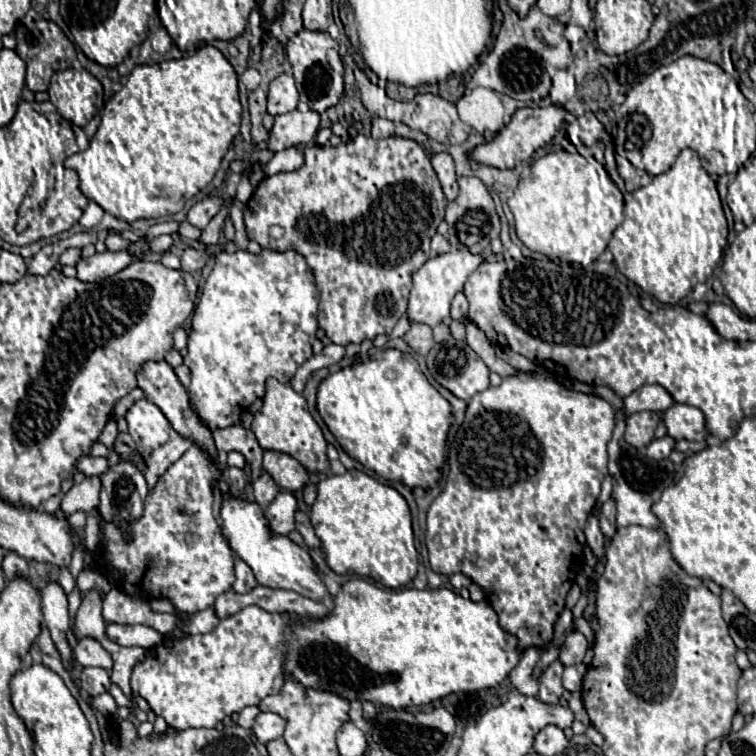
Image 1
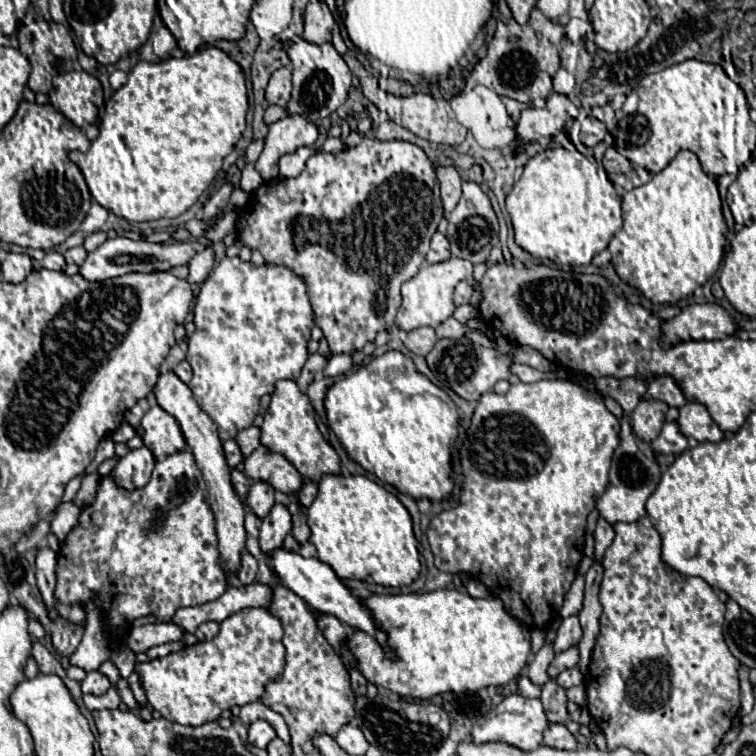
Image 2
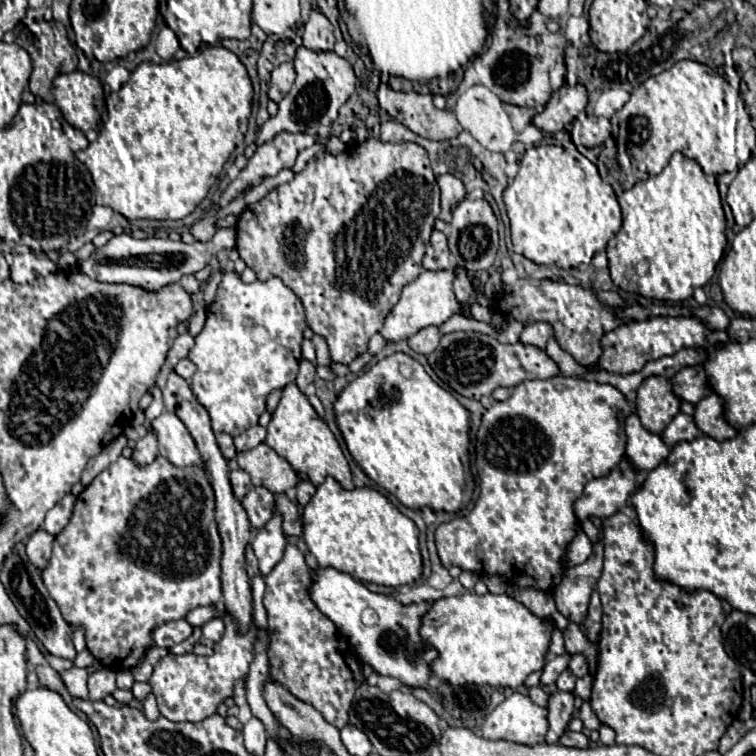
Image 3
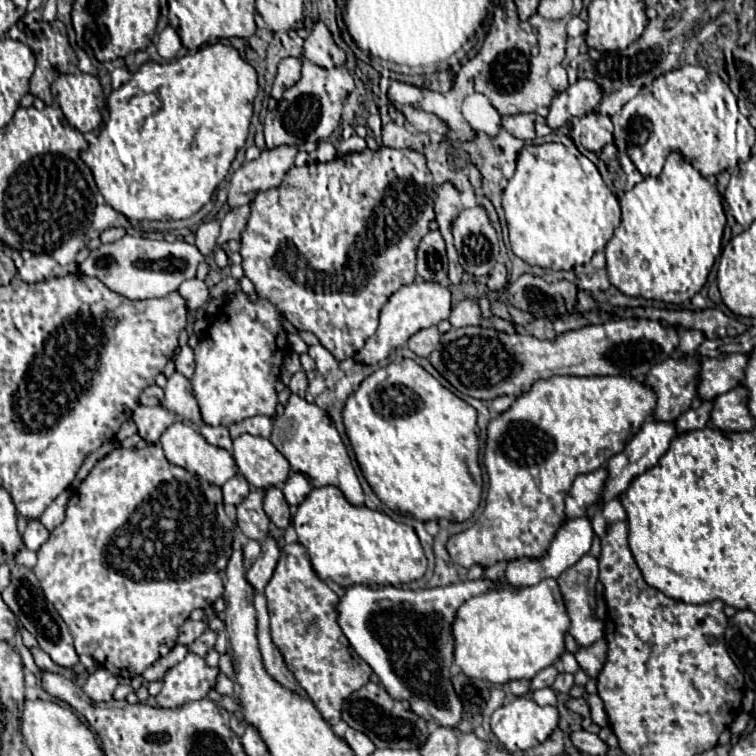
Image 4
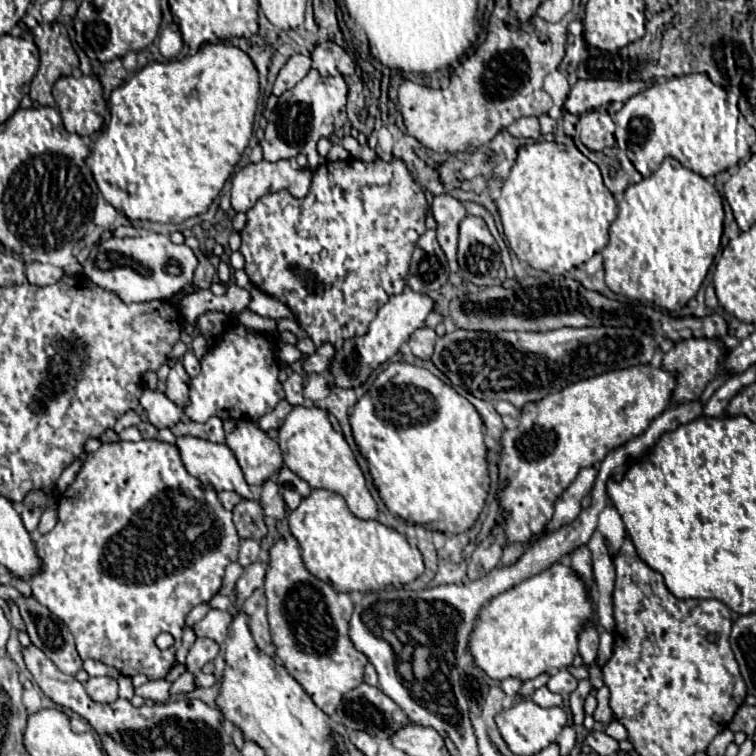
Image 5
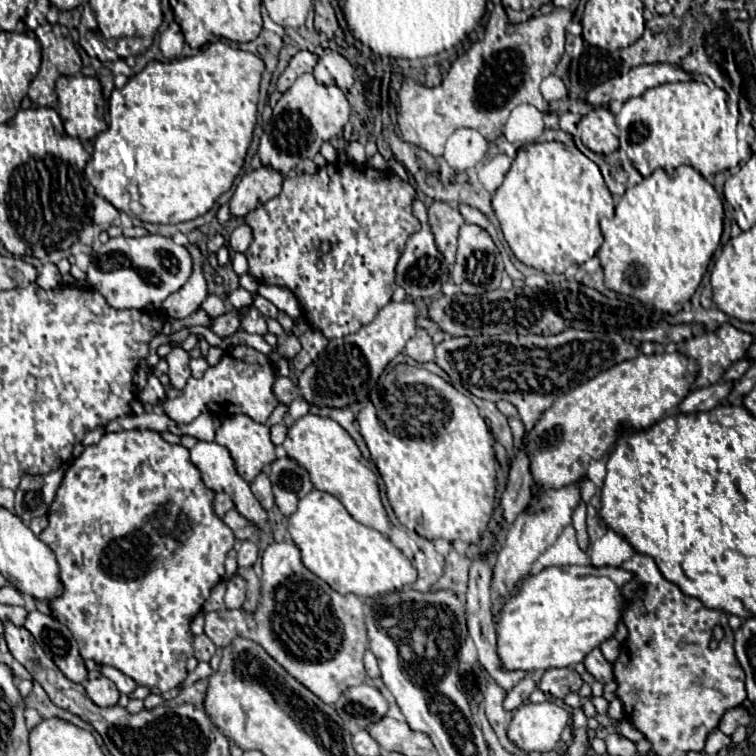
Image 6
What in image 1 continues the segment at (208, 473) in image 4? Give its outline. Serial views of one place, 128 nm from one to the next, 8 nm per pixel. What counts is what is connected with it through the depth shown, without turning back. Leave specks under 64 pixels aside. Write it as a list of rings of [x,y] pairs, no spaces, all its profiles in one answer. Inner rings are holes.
[[[138,400],[126,414],[128,432],[142,452],[156,450],[170,438],[170,422],[160,408],[148,400]]]

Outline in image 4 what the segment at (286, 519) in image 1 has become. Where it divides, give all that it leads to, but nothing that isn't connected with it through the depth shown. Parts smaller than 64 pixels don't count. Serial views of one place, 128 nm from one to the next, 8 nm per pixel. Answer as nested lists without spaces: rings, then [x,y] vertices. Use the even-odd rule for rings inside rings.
[[[266,538],[262,542],[262,552],[258,556],[258,560],[252,564],[252,568],[246,572],[246,580],[252,584],[252,588],[256,592],[262,592],[264,586],[268,584],[268,580],[272,578],[272,572],[276,568],[280,556],[280,548],[272,538]]]

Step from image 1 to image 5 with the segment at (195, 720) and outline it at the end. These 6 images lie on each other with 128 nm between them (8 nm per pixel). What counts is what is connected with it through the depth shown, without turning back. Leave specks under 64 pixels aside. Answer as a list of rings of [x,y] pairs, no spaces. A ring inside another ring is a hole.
[[[186,672],[186,674],[182,674],[180,678],[176,678],[176,680],[174,680],[170,694],[178,694],[178,692],[190,692],[192,688],[194,688],[194,678],[192,678],[192,674],[190,674],[190,672]]]

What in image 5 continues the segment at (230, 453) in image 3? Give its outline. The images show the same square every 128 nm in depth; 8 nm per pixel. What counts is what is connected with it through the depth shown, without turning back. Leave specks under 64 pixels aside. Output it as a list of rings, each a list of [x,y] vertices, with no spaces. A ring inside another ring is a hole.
[[[212,416],[208,422],[203,424],[190,422],[190,424],[184,424],[183,422],[177,423],[172,432],[175,436],[196,436],[196,438],[204,438],[204,440],[210,440],[210,442],[224,442],[226,440],[226,432],[222,428],[222,420]]]

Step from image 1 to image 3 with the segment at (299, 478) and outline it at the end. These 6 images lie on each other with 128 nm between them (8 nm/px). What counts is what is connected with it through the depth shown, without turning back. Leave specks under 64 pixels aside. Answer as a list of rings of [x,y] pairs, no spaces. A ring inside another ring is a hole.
[[[268,444],[236,454],[238,466],[250,474],[254,486],[264,486],[274,494],[282,494],[298,484],[298,476],[292,466],[278,456]]]

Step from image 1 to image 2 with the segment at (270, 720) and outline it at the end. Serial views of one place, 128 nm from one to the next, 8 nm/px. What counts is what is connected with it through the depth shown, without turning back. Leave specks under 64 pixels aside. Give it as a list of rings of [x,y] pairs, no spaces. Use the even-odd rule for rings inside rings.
[[[256,720],[250,724],[250,728],[248,728],[248,744],[250,746],[266,748],[272,738],[276,738],[276,732],[266,720]]]

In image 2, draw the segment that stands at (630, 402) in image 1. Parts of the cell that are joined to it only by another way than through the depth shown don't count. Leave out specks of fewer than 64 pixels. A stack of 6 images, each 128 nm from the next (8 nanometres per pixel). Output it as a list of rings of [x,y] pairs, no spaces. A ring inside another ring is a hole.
[[[660,376],[652,384],[648,384],[644,398],[658,398],[668,406],[678,406],[678,408],[688,402],[682,388],[676,384],[676,380],[672,380],[672,376]]]

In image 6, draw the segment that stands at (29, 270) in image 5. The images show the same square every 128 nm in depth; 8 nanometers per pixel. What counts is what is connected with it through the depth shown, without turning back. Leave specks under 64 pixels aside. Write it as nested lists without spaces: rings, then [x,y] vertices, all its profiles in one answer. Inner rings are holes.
[[[44,264],[42,270],[40,270],[40,274],[38,274],[36,284],[40,288],[44,288],[44,290],[54,290],[54,288],[60,286],[60,280],[62,280],[62,276],[58,268],[54,264]]]

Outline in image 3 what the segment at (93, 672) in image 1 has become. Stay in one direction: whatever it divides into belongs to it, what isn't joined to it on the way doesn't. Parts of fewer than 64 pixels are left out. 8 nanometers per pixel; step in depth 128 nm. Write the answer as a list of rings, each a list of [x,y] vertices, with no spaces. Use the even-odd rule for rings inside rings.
[[[102,668],[88,678],[88,698],[90,700],[104,700],[116,690],[116,672],[110,668]]]

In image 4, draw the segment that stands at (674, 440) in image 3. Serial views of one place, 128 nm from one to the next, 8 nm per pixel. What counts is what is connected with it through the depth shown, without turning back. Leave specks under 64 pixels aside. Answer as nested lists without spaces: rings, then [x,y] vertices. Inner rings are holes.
[[[712,400],[702,402],[702,406],[700,406],[698,410],[688,410],[688,412],[684,412],[684,416],[680,416],[680,418],[676,420],[678,432],[688,432],[688,430],[706,428],[706,424],[710,422],[710,412],[712,412]]]

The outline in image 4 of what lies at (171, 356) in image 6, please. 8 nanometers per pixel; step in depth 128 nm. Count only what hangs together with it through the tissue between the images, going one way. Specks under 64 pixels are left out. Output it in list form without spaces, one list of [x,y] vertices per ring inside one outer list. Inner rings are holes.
[[[174,372],[168,378],[164,392],[166,392],[166,398],[162,404],[168,410],[172,410],[178,416],[190,418],[190,420],[200,420],[200,408],[198,408],[194,394],[192,394],[190,380],[186,376],[182,376],[180,372]]]

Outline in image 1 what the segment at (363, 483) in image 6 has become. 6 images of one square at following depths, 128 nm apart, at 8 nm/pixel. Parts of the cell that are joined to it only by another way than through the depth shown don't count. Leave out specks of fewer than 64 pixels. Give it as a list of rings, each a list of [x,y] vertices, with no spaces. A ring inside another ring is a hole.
[[[270,378],[266,382],[264,406],[254,416],[252,432],[256,434],[258,444],[264,450],[276,450],[276,452],[290,454],[312,474],[330,474],[330,462],[326,456],[324,434],[322,434],[320,426],[314,422],[312,414],[308,412],[304,396],[294,392],[294,388],[290,384],[282,384],[276,378]]]

